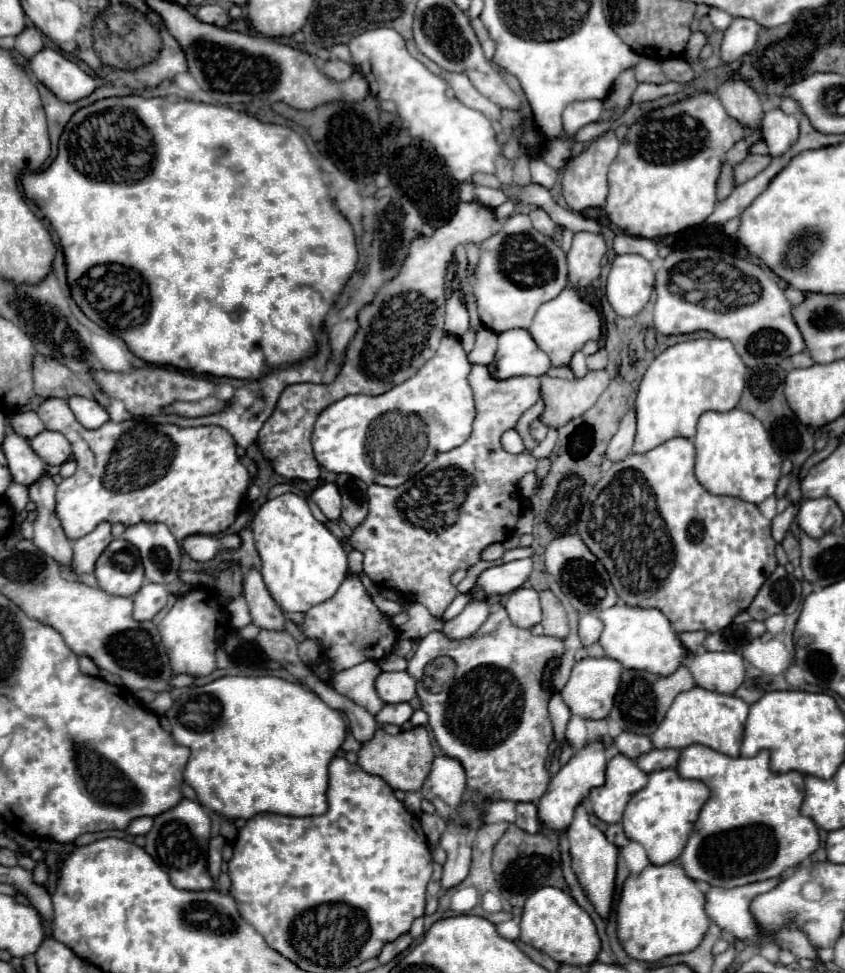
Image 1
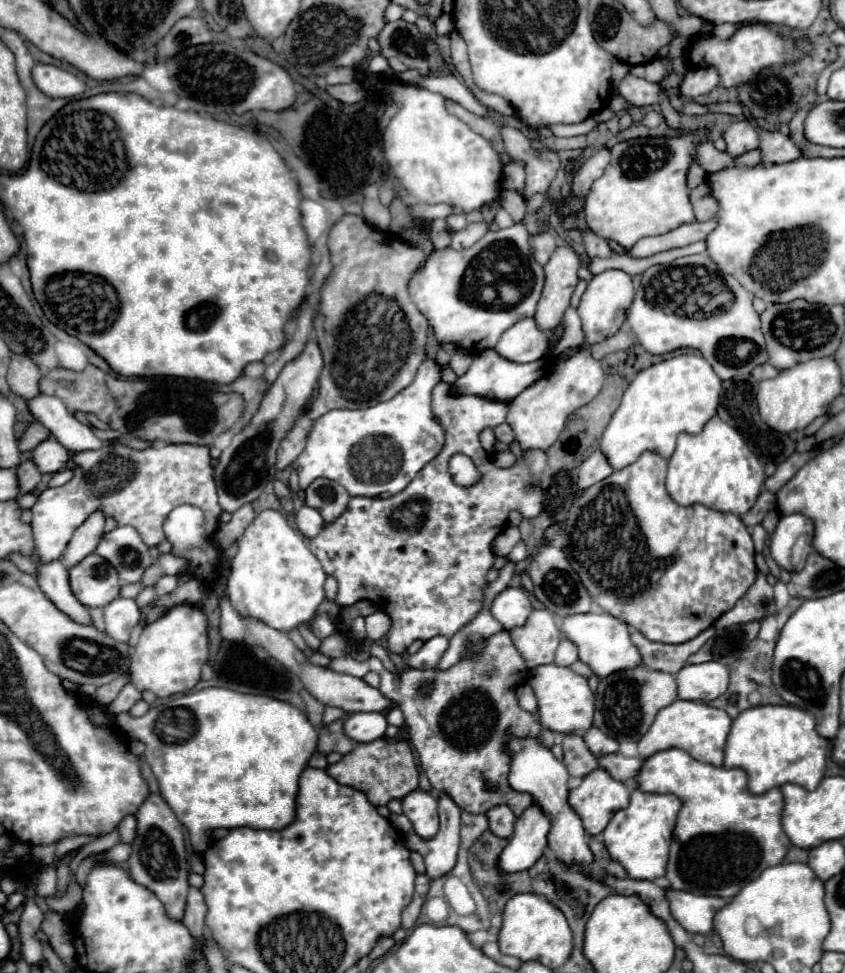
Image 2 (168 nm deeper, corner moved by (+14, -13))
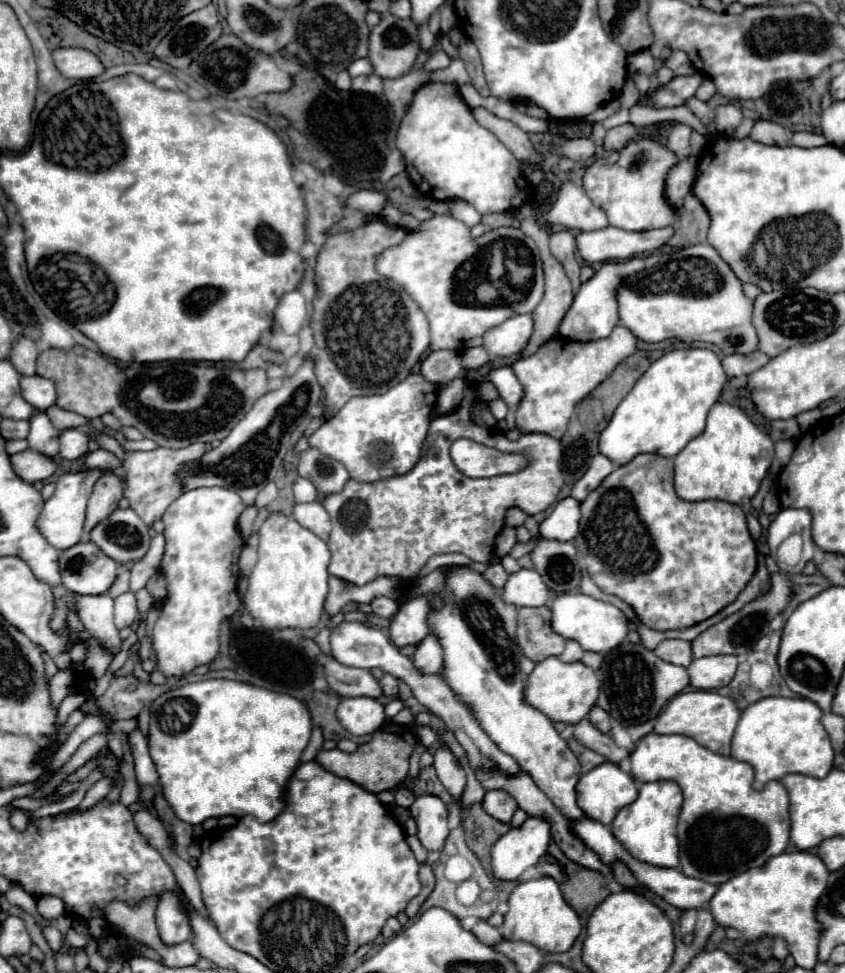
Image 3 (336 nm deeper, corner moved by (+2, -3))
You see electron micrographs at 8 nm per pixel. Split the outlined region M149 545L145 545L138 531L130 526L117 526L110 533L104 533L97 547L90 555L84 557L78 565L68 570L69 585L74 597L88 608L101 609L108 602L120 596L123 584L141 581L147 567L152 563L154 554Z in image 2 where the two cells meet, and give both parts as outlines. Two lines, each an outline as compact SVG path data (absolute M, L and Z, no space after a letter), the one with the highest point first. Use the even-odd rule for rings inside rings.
M117 526L110 533L104 533L93 553L103 557L116 569L122 585L139 583L155 556L150 555L152 549L145 545L138 531L130 526Z
M93 552L68 570L74 597L88 608L101 609L120 596L122 586L116 569Z

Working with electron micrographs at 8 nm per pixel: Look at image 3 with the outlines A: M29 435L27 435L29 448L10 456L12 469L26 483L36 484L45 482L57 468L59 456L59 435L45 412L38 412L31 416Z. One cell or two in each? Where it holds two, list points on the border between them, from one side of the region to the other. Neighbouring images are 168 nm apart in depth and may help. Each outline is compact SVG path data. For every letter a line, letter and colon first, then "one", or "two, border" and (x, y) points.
A: two, border (28, 448), (42, 454), (55, 459)

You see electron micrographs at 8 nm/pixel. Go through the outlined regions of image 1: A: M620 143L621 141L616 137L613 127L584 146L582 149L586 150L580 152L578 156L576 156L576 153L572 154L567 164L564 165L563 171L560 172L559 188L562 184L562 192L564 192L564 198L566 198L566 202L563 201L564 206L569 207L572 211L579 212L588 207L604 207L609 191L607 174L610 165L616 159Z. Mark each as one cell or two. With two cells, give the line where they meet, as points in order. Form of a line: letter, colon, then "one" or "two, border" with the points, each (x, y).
A: one

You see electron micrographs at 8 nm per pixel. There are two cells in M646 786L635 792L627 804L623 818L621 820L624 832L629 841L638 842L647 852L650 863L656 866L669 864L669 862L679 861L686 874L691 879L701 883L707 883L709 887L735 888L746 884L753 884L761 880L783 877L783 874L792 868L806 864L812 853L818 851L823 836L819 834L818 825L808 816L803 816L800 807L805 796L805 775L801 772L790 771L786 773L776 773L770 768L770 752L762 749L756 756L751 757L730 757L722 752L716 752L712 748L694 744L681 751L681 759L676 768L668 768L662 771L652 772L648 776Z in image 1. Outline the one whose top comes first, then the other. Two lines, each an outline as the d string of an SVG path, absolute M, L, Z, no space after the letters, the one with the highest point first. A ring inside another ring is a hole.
M694 744L681 751L681 759L675 769L682 778L700 780L710 788L710 799L702 807L679 859L679 864L694 881L707 883L710 888L742 887L783 877L790 869L806 864L812 853L818 851L823 839L818 825L800 812L805 796L805 775L796 771L774 772L770 768L769 751L762 749L751 757L730 757L707 746Z
M675 768L652 772L648 778L646 786L631 796L621 823L629 841L638 842L646 850L650 863L661 866L679 861L694 823L710 799L710 788L700 780L682 778Z

